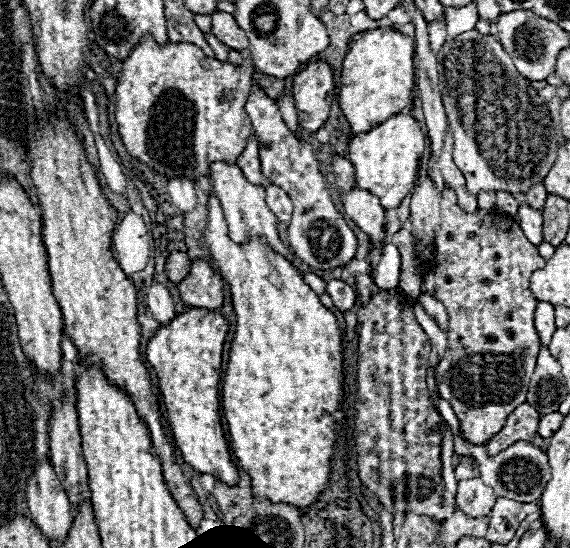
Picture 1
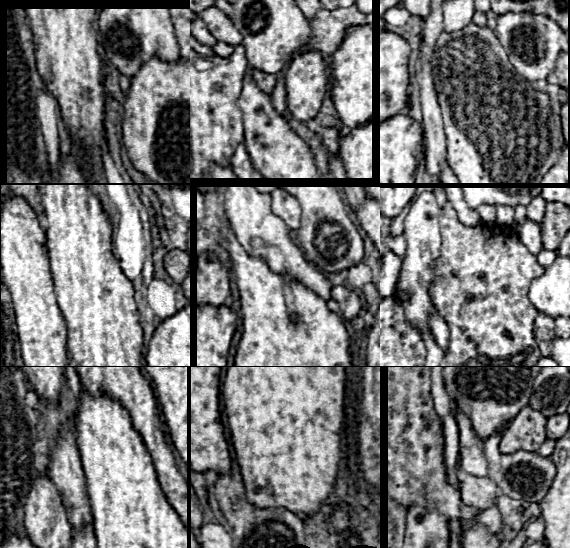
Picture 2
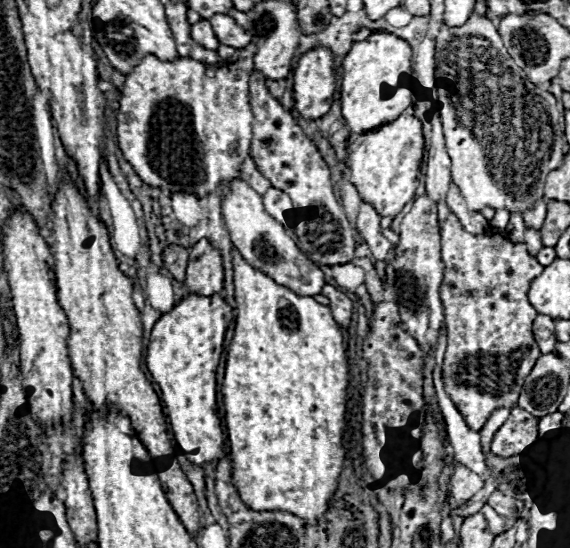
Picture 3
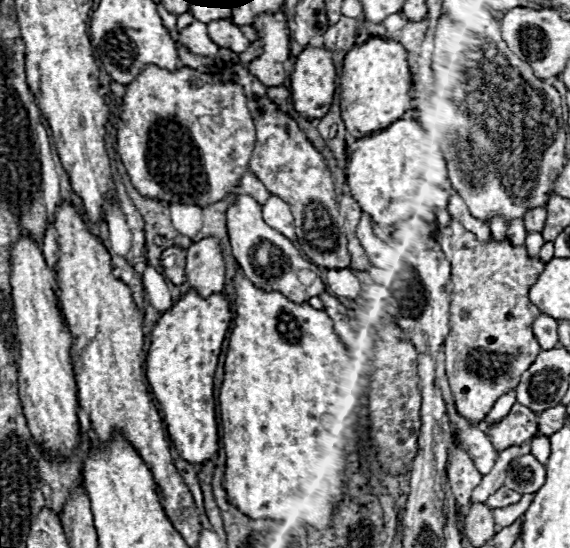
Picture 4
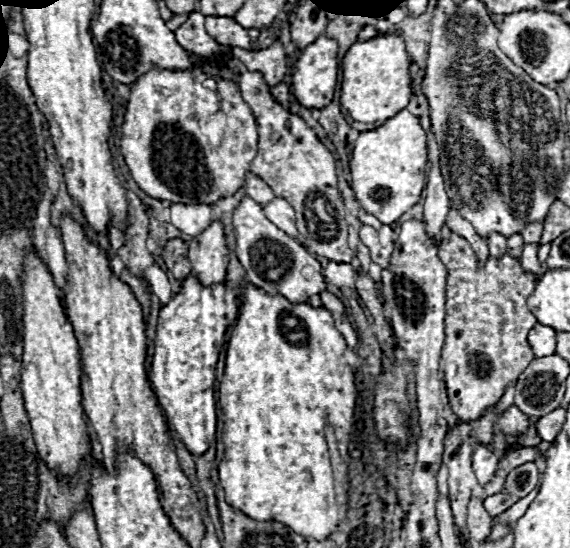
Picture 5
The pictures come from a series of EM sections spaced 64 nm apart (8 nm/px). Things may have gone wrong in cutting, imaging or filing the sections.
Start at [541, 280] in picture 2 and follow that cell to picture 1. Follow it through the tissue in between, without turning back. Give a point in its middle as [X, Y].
[566, 280]

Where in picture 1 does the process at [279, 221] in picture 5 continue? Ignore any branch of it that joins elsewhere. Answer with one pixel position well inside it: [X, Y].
[278, 201]

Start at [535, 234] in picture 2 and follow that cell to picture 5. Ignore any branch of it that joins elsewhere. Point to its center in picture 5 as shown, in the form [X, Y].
[530, 264]

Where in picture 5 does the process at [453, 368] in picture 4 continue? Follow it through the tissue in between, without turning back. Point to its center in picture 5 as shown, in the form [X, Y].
[486, 347]

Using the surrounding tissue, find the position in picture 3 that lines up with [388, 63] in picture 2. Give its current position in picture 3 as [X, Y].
[391, 63]

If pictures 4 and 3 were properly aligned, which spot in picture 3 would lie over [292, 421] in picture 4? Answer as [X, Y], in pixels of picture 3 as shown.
[294, 416]

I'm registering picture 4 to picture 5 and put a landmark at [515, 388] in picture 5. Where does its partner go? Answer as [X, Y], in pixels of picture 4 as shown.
[517, 383]

